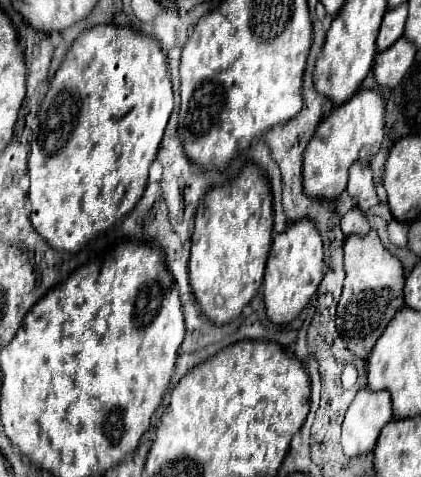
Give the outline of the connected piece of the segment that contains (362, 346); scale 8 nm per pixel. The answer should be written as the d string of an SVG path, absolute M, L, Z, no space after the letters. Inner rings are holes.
M377 231L367 235L349 235L345 239L345 287L337 305L337 329L343 337L347 349L359 359L367 359L373 345L385 331L393 315L405 305L403 301L403 267L397 257L393 257L381 243Z

